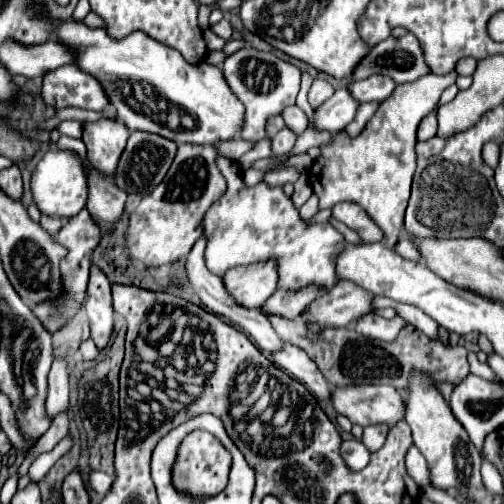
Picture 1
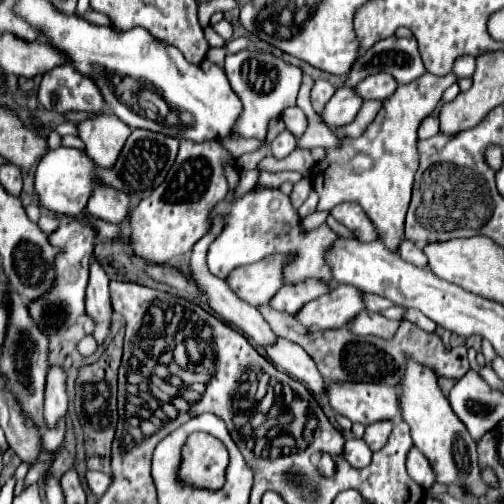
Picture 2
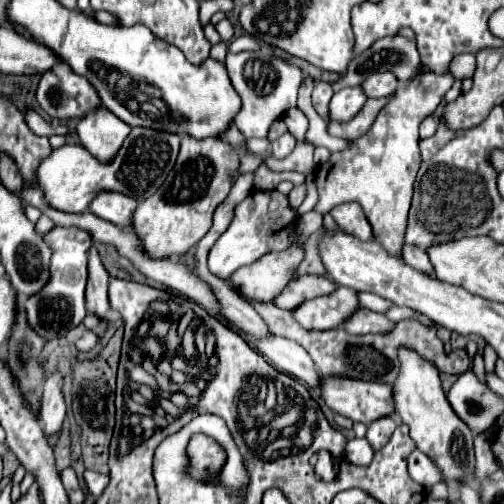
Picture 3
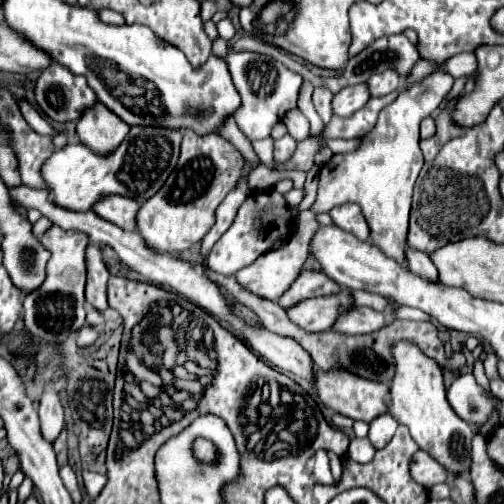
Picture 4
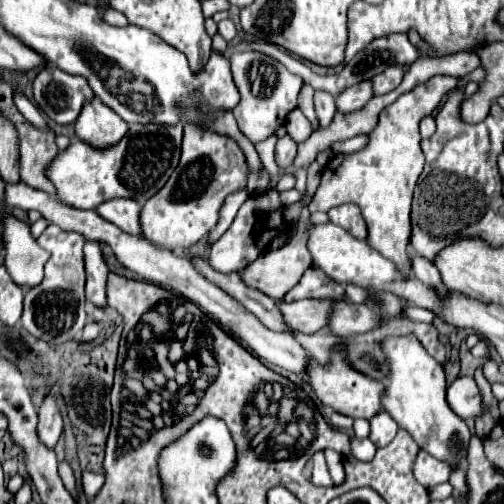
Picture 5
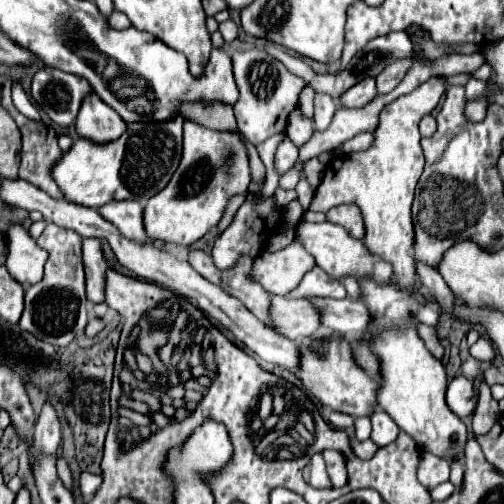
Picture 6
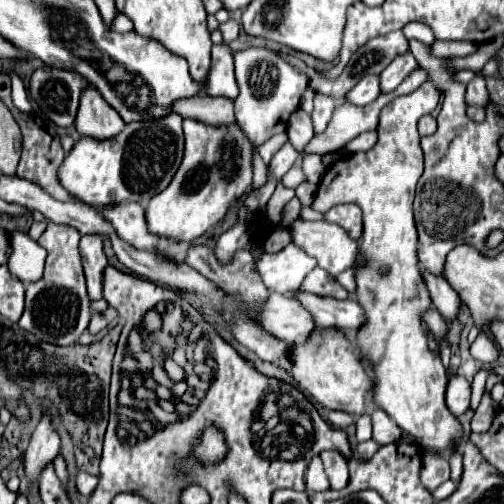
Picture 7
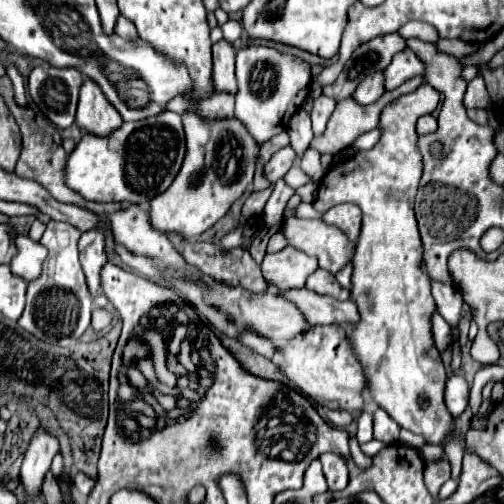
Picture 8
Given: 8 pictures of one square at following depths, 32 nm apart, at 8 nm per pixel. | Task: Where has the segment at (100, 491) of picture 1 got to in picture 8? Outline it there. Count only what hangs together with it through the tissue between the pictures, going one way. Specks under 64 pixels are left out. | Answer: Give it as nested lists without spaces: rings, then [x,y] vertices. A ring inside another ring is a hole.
[[[78,472],[78,474],[74,476],[74,488],[76,488],[80,494],[88,496],[88,494],[90,494],[90,490],[94,488],[94,480],[90,480],[86,474]]]

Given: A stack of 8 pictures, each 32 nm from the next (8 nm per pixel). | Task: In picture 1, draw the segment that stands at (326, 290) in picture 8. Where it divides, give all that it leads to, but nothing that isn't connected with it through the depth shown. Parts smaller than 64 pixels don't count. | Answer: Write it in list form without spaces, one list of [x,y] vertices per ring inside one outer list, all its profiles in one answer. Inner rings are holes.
[[[314,284],[312,286],[306,286],[306,288],[300,288],[300,290],[276,290],[268,302],[262,306],[262,312],[270,312],[270,314],[280,314],[284,318],[298,318],[304,308],[316,300],[318,296],[322,296],[326,290],[324,288],[316,288]]]

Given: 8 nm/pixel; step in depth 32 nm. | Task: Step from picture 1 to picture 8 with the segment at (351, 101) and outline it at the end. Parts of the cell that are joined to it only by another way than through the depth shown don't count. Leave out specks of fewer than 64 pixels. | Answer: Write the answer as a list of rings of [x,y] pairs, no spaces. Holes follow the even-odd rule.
[[[378,70],[378,72],[374,72],[374,74],[368,74],[368,76],[360,82],[360,86],[356,88],[356,92],[354,92],[352,96],[354,96],[354,100],[360,102],[360,104],[372,104],[372,102],[376,102],[384,92],[386,92],[386,88],[384,88],[384,70]]]

